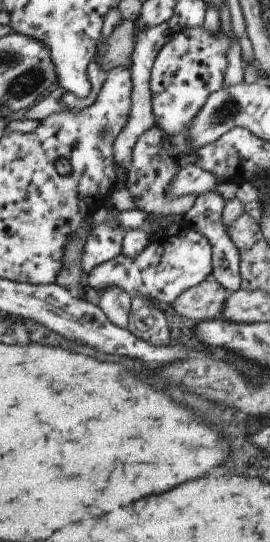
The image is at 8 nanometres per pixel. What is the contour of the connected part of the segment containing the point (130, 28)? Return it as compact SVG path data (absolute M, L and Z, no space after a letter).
M123 20L113 33L101 44L97 53L97 63L105 71L117 66L132 66L133 52L137 41L136 24L131 20Z

